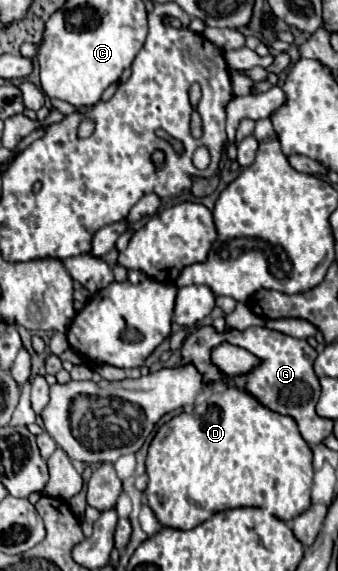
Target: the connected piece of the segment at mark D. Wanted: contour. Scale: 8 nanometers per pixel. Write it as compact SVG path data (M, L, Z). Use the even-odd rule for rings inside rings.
M240 388L212 390L206 402L198 404L194 412L174 416L154 436L146 458L148 506L156 514L162 528L192 530L216 512L232 508L262 508L278 520L290 522L300 512L310 508L312 488L312 452L298 432L290 416L280 416L264 408L256 398Z

